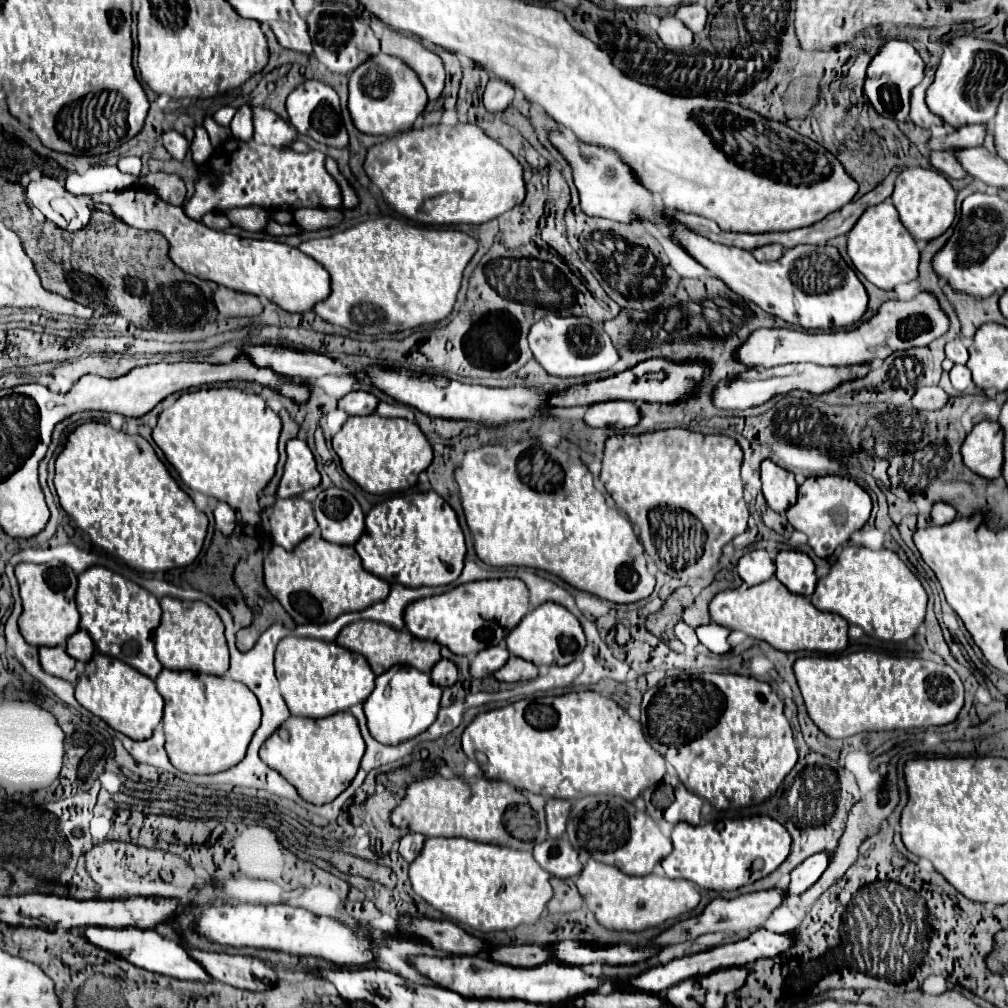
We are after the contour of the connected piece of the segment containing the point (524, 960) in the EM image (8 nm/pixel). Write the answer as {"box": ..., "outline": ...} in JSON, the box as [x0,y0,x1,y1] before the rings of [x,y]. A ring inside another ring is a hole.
{"box":[488,946,554,968],"outline":[[[496,946],[488,956],[502,964],[518,964],[524,968],[534,968],[534,964],[544,964],[552,960],[554,952],[552,948],[546,946]]]}

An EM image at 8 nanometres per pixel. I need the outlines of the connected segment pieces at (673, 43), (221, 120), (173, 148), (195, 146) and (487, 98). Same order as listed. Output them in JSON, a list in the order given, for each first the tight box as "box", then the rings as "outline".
[{"box":[658,16,694,48],"outline":[[[668,16],[668,18],[660,20],[658,36],[668,48],[686,48],[694,40],[694,34],[674,16]]]},{"box":[214,106,236,126],"outline":[[[224,106],[224,108],[220,108],[220,110],[214,114],[214,120],[216,120],[218,124],[222,124],[222,126],[230,126],[230,120],[232,120],[234,112],[236,112],[236,108]]]},{"box":[161,130,190,162],"outline":[[[172,130],[172,132],[164,132],[161,139],[164,148],[170,152],[172,158],[176,158],[180,162],[186,158],[186,152],[188,152],[190,144],[188,144],[188,140],[182,134],[178,134],[176,130]]]},{"box":[190,126,214,164],"outline":[[[196,126],[194,132],[196,132],[196,136],[194,136],[192,146],[190,146],[190,150],[192,150],[192,160],[194,160],[196,164],[206,164],[206,162],[210,160],[212,152],[214,152],[212,146],[210,146],[210,142],[208,142],[208,132],[206,132],[202,126]]]},{"box":[484,78,514,114],"outline":[[[498,78],[488,80],[488,86],[484,90],[484,106],[490,112],[494,114],[502,112],[504,108],[508,108],[512,98],[514,98],[514,88],[508,82],[502,82]]]}]

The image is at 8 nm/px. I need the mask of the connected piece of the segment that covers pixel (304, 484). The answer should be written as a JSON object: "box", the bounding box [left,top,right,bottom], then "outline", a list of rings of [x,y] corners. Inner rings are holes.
{"box":[276,438,320,498],"outline":[[[292,438],[286,444],[286,450],[288,450],[288,460],[276,494],[280,498],[290,498],[310,488],[316,488],[320,484],[320,472],[316,470],[314,454],[306,446],[306,442],[300,438]]]}

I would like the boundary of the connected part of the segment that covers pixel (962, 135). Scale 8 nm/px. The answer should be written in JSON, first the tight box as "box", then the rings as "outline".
{"box":[928,124,988,150],"outline":[[[986,124],[962,126],[962,128],[954,130],[954,134],[948,134],[948,136],[944,136],[944,138],[930,138],[928,148],[930,148],[930,150],[946,150],[946,148],[942,148],[942,144],[950,144],[950,148],[982,146],[986,134],[988,134]]]}

